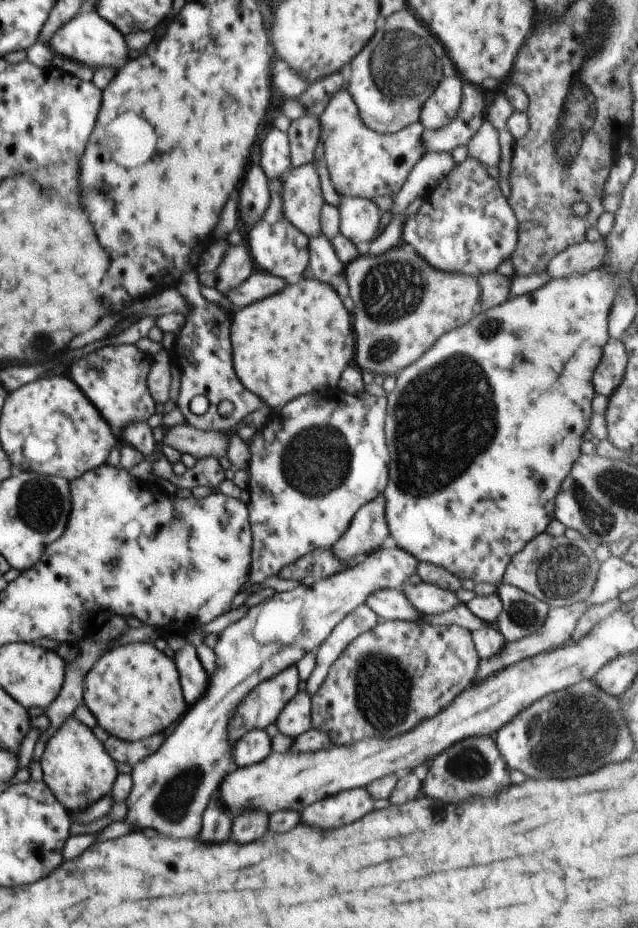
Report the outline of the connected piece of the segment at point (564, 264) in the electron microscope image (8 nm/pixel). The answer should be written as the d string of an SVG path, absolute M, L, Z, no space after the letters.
M605 238L592 242L586 240L556 255L547 266L546 272L550 280L583 275L602 266L606 253Z

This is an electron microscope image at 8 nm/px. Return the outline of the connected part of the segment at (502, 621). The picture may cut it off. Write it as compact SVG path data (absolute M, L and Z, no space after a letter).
M504 583L497 587L503 609L494 625L506 642L520 640L542 628L549 613L548 604L518 587Z

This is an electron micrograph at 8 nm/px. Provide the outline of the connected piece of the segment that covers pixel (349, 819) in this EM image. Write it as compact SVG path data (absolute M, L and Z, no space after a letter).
M364 788L348 789L336 796L310 804L302 812L302 822L318 830L332 830L352 824L372 810L374 802Z

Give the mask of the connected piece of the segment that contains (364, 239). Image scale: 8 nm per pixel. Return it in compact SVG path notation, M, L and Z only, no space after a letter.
M342 197L340 206L340 234L357 247L367 247L378 234L382 211L372 199Z

